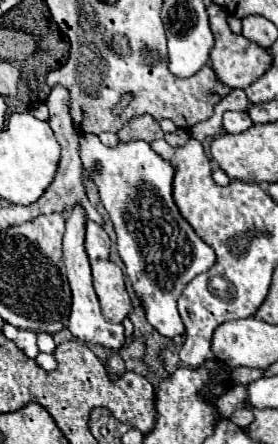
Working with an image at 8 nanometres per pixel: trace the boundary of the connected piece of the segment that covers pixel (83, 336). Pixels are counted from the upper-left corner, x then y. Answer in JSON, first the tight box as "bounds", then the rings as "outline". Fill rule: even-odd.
{"bounds":[63,208,125,350],"outline":[[[75,208],[67,220],[67,232],[63,238],[63,258],[69,274],[69,284],[71,284],[71,294],[73,294],[73,306],[71,306],[71,322],[67,328],[75,338],[87,344],[99,344],[107,350],[121,350],[125,346],[125,336],[123,336],[123,324],[113,324],[101,318],[101,308],[99,300],[93,292],[93,282],[91,282],[91,268],[89,268],[89,258],[83,248],[83,224],[85,224],[85,214],[81,208]]]}

